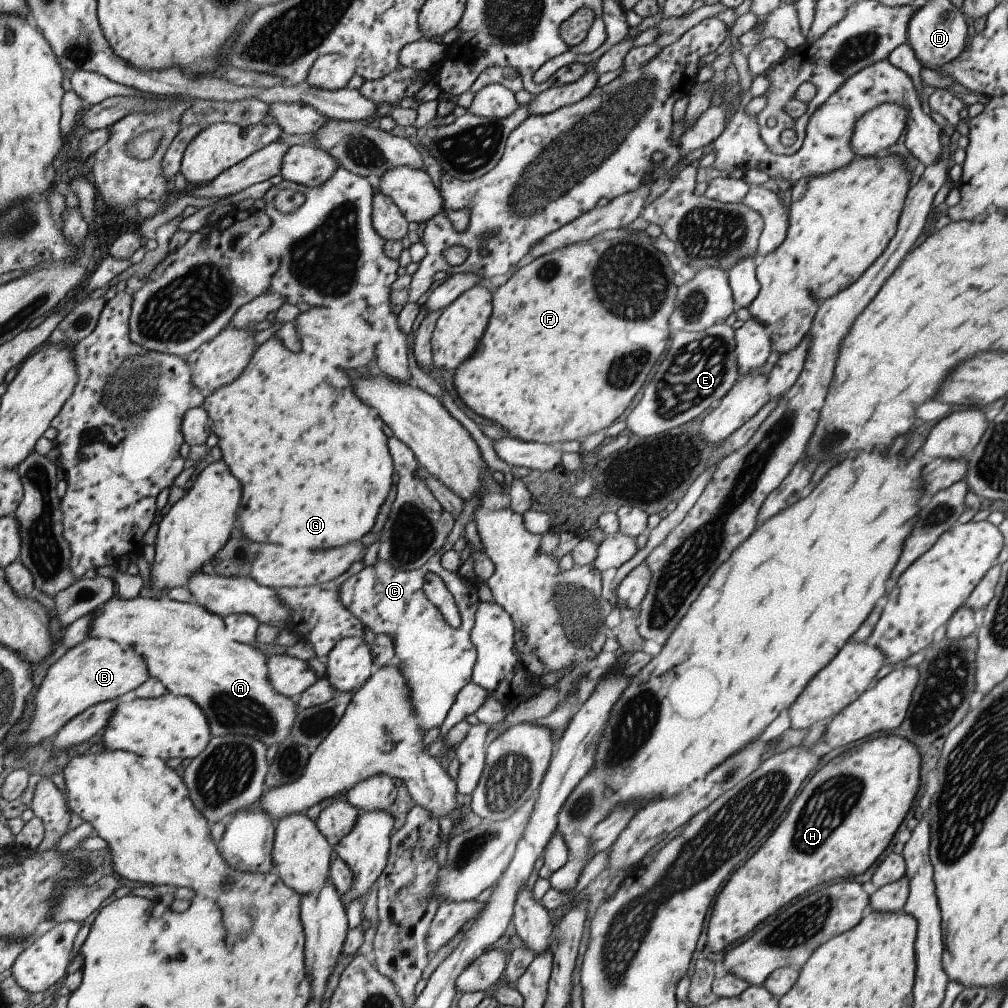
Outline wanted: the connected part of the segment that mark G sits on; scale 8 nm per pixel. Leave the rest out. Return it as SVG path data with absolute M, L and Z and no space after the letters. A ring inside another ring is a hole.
M273 334L265 342L256 347L249 364L243 372L230 382L204 397L202 407L213 427L217 437L217 446L225 460L231 476L241 484L241 502L237 508L237 520L241 534L251 542L269 542L269 544L281 544L285 548L305 548L305 550L325 550L325 548L337 548L347 542L357 542L363 534L367 534L373 528L373 522L381 503L387 498L387 492L391 488L391 476L393 476L392 458L386 445L387 437L383 434L378 419L378 414L371 406L365 406L359 402L359 398L353 394L352 380L343 371L355 368L333 368L325 360L321 360L317 354L313 354L313 348L309 350L309 344L301 342L300 351L289 351L283 342Z

